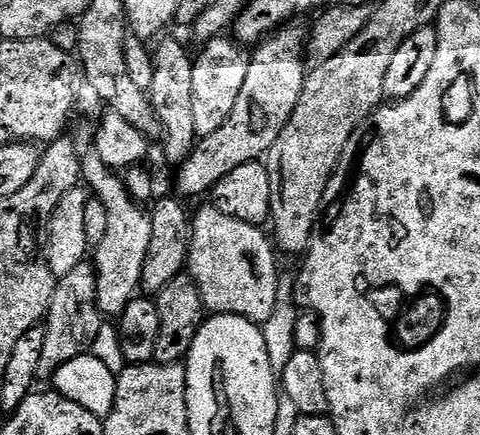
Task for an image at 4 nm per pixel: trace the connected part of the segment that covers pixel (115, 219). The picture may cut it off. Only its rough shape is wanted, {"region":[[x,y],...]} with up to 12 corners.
{"region":[[95,152],[82,182],[106,208],[94,248],[96,307],[137,297],[151,217]]}

